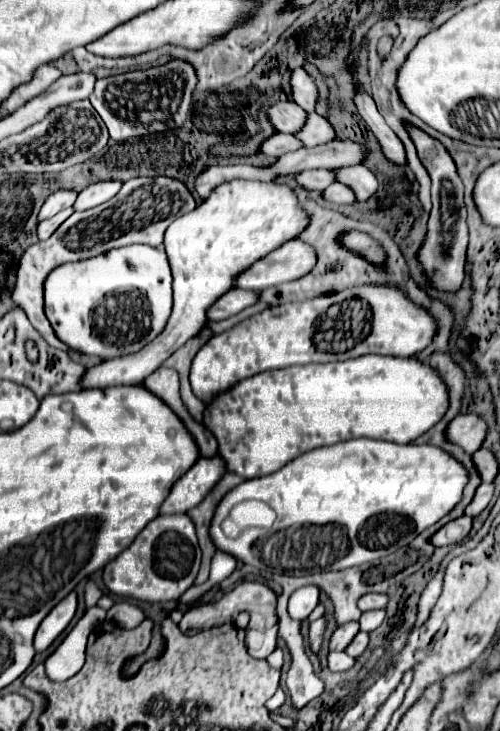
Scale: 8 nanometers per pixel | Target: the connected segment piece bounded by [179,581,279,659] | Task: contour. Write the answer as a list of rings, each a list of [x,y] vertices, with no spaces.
[[[243,581],[239,583],[233,591],[229,591],[223,599],[219,599],[217,603],[209,603],[209,605],[197,605],[197,607],[191,607],[179,627],[185,635],[193,635],[197,631],[203,631],[203,629],[211,629],[211,627],[217,627],[217,625],[223,625],[223,623],[233,623],[235,617],[241,613],[241,611],[247,611],[251,615],[251,621],[249,621],[249,631],[259,631],[261,633],[261,643],[247,643],[247,651],[251,657],[255,659],[265,659],[267,655],[271,655],[271,651],[275,649],[277,645],[277,595],[271,587],[263,585],[263,583],[255,583],[255,581]]]

